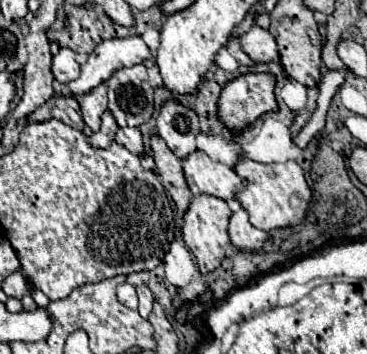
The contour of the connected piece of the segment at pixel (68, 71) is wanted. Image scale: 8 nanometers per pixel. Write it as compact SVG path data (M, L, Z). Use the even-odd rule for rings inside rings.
M61 49L55 57L53 57L53 65L51 65L51 73L57 81L61 83L69 83L73 79L77 79L79 75L79 63L77 63L77 55L71 49Z

